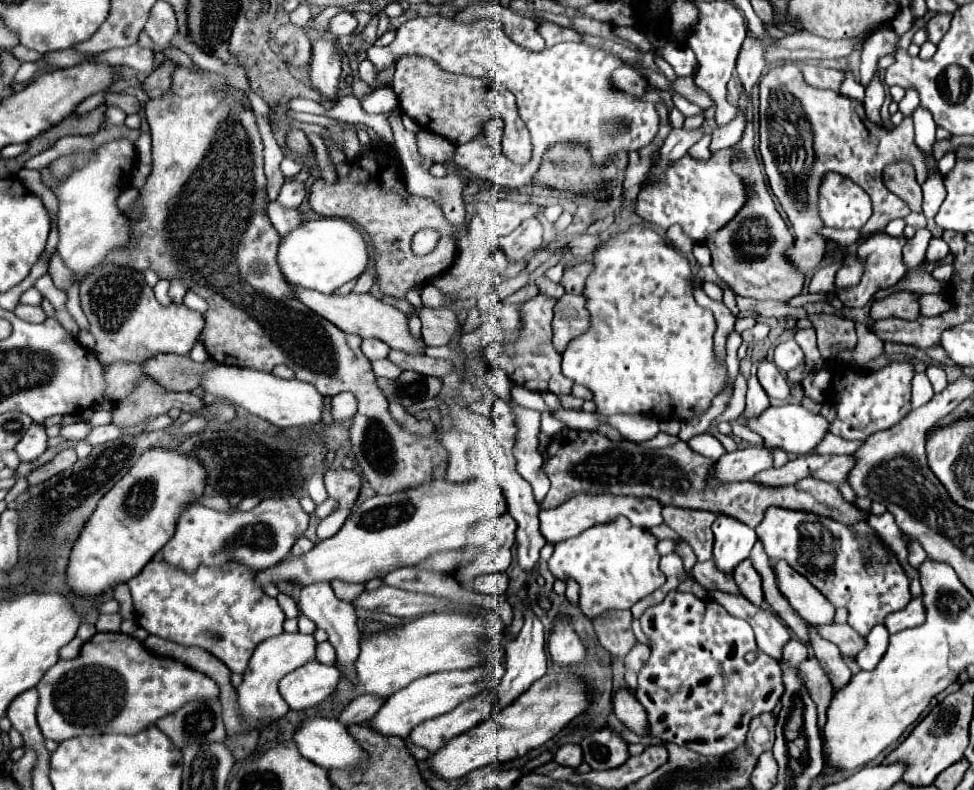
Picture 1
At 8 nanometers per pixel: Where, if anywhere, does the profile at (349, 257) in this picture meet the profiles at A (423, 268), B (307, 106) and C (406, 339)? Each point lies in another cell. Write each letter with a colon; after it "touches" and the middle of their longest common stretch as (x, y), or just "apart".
A: touches (334, 216)
B: apart
C: touches (313, 289)

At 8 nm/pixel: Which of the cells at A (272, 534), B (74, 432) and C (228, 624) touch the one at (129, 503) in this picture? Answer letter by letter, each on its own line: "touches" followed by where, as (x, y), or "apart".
A: touches (177, 523)
B: apart
C: touches (139, 571)

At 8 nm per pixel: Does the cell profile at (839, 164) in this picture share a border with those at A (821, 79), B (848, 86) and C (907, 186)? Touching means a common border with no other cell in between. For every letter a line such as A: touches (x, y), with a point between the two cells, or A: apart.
A: touches (809, 83)
B: touches (849, 98)
C: touches (894, 192)

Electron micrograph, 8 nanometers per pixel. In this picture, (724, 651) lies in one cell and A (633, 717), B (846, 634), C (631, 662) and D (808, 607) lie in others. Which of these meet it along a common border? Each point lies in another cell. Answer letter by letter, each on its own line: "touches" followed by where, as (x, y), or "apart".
A: touches (644, 709)
B: apart
C: touches (646, 660)
D: apart

